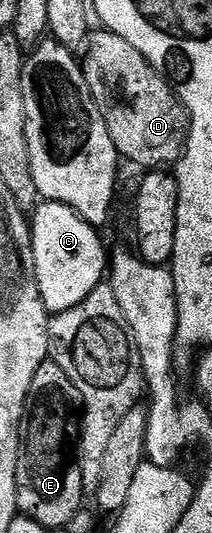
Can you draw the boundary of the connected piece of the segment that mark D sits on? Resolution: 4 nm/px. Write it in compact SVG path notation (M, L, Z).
M109 31L91 32L80 64L88 91L112 135L123 162L143 165L143 170L158 171L177 162L186 147L188 118L171 84L120 35Z

